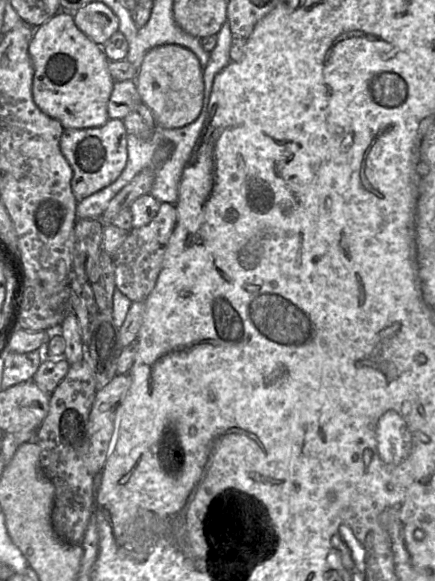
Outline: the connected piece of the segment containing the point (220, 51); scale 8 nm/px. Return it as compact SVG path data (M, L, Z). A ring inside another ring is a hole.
M226 23L218 32L217 44L214 50L210 53L210 58L207 66L203 70L204 81L204 101L203 107L208 107L210 94L214 78L227 64L230 62L230 46L233 39L233 34L230 30L229 24Z

